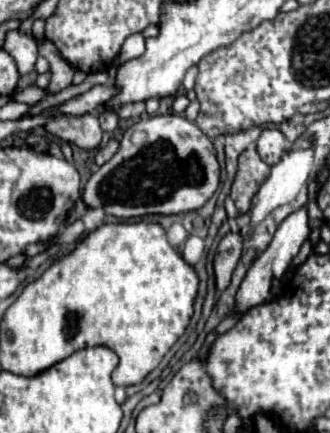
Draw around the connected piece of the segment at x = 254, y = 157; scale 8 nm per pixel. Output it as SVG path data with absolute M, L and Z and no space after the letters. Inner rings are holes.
M250 144L240 154L238 172L236 172L232 190L230 190L230 196L236 202L236 208L238 208L240 214L248 212L252 196L256 194L256 190L260 188L260 184L268 178L268 172L270 172L270 166L260 160L260 156L256 152L256 146Z

